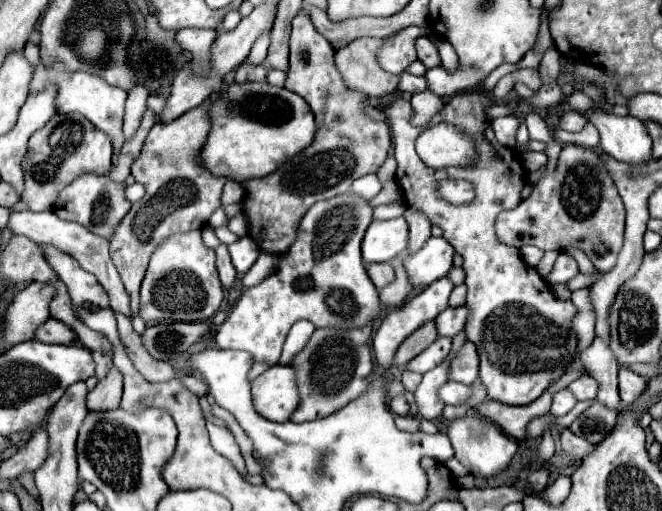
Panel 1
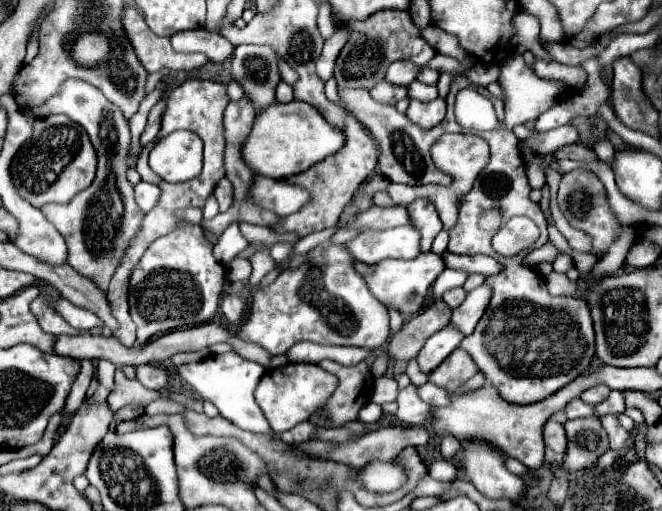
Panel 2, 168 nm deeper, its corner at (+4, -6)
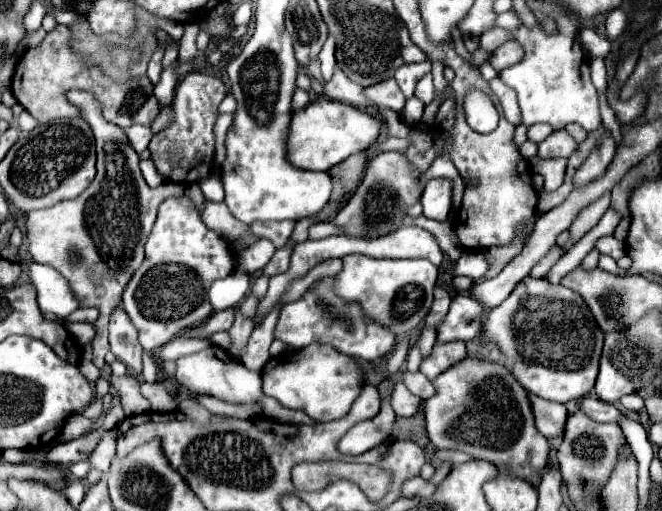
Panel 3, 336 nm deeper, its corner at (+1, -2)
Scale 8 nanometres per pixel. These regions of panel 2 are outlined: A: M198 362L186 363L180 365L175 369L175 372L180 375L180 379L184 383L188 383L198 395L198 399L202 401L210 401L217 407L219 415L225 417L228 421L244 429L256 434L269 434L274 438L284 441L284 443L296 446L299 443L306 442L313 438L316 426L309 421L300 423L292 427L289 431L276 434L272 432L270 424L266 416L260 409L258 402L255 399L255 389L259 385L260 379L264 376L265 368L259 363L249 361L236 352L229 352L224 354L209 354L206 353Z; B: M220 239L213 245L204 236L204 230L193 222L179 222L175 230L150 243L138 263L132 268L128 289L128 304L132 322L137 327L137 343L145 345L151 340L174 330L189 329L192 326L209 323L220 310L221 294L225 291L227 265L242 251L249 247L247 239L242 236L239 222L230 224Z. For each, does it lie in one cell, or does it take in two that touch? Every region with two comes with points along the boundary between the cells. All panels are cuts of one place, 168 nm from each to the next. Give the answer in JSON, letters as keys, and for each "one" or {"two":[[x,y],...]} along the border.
{"A":"one","B":{"two":[[214,245],[212,248],[213,256],[225,267]]}}

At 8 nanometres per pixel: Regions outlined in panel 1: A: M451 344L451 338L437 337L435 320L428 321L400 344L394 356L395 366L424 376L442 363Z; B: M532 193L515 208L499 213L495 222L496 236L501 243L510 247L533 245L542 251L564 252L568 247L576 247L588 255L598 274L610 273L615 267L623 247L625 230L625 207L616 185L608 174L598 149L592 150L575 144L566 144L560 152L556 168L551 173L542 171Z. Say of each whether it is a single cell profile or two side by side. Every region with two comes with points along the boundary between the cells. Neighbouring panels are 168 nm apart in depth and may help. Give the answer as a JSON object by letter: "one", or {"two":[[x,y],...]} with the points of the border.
{"A":{"two":[[437,337],[419,352],[401,368]]},"B":"one"}

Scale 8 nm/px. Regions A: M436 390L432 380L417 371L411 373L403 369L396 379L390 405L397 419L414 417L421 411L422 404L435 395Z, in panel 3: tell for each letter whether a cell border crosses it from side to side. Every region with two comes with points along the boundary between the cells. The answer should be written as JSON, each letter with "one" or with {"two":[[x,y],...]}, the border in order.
{"A":{"two":[[398,379],[411,392],[423,402]]}}

